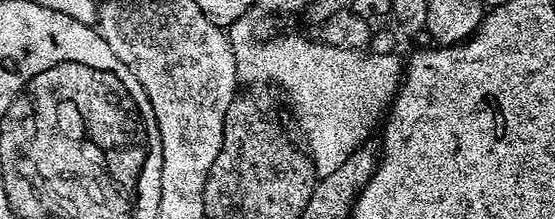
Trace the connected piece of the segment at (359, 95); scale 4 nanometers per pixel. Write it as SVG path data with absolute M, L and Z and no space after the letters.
M246 21L230 27L229 37L235 53L235 77L256 78L259 82L276 82L287 93L291 101L291 110L295 113L295 122L307 141L306 153L315 166L316 175L322 176L341 168L353 151L368 141L367 133L380 121L381 115L388 109L392 98L399 91L399 84L405 74L405 66L399 62L398 53L377 54L362 50L342 50L333 48L321 40L315 42L303 34L279 34L268 42L254 42Z

